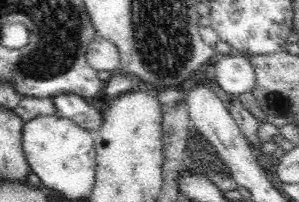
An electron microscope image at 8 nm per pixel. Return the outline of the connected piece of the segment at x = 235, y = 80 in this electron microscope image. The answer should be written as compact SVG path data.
M244 54L220 55L212 61L218 86L227 95L250 93L255 86L253 65Z

